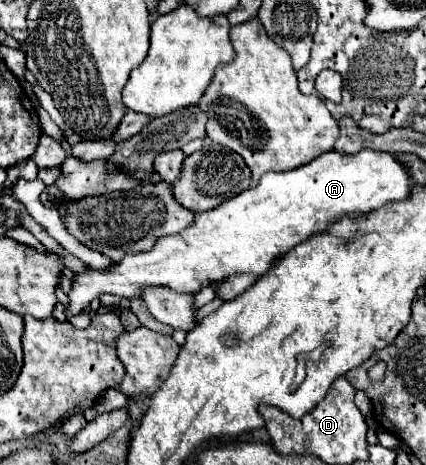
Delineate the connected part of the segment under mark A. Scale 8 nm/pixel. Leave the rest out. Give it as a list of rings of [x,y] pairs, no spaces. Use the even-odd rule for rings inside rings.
[[[371,149],[359,151],[355,155],[341,155],[335,151],[327,151],[299,169],[291,169],[285,173],[267,173],[259,179],[255,187],[239,193],[235,199],[221,203],[211,211],[195,215],[191,227],[183,229],[177,235],[165,235],[163,239],[157,239],[151,251],[125,255],[119,263],[107,267],[107,271],[85,267],[85,271],[77,273],[71,283],[71,291],[67,295],[69,313],[79,315],[93,299],[101,297],[103,293],[111,293],[121,299],[141,299],[145,287],[169,287],[177,293],[197,295],[203,287],[221,283],[231,275],[251,273],[255,277],[261,277],[271,269],[275,259],[283,257],[305,239],[325,231],[335,221],[353,215],[355,211],[371,213],[389,201],[407,199],[409,193],[407,179],[409,173],[405,165],[401,165],[391,153]]]

